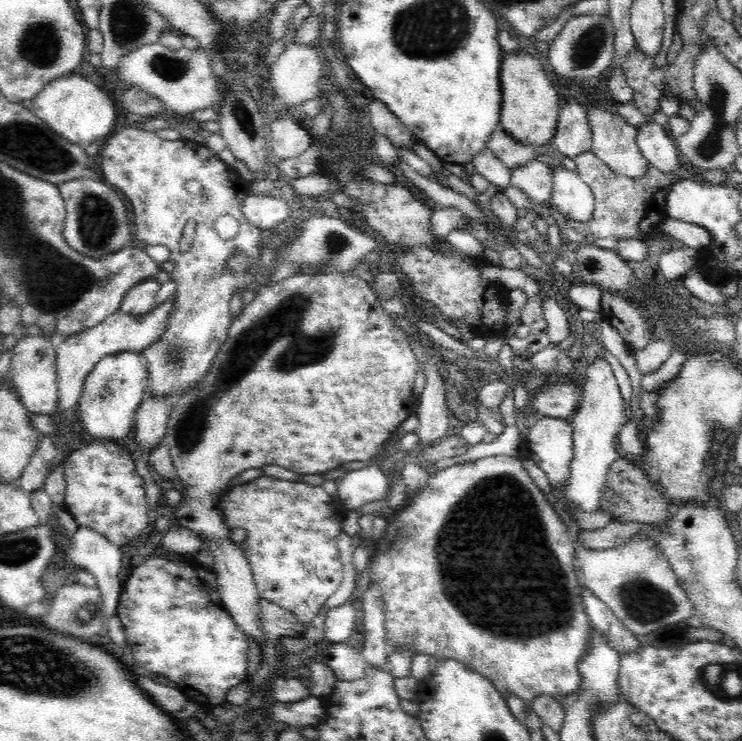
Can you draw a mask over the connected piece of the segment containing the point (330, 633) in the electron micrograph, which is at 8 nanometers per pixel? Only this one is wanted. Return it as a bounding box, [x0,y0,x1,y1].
[323,600,360,645]

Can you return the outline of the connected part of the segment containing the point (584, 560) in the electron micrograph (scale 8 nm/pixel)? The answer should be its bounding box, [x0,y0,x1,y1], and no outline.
[575,533,697,636]

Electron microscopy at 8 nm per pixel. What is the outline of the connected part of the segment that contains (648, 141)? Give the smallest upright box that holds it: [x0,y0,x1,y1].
[637,122,681,173]

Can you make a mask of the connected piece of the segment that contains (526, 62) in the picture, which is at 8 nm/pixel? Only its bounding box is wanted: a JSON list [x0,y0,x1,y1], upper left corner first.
[499,50,560,147]

